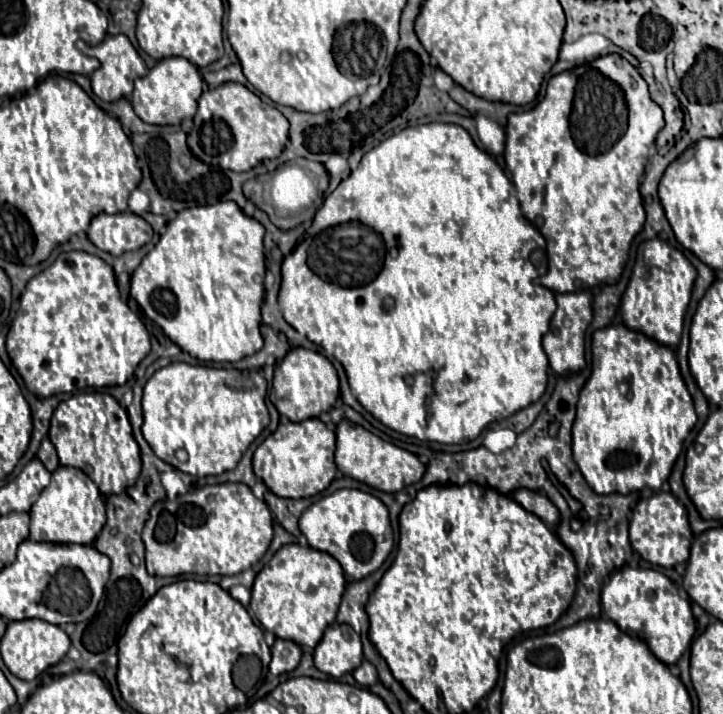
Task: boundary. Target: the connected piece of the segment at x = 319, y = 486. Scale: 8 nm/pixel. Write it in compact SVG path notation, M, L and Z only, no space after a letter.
M307 419L301 423L285 421L253 453L253 473L277 497L289 499L313 497L325 491L335 477L337 467L333 463L333 453L335 433L329 431L323 421L319 419Z

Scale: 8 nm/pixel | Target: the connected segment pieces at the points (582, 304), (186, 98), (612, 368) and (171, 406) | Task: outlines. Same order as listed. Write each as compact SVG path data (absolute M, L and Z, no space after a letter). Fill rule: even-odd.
M587 291L559 293L559 295L555 295L555 301L557 301L557 311L551 319L549 333L543 337L543 349L549 357L551 369L557 375L567 377L571 373L579 373L585 367L585 329L593 319L591 297Z
M183 57L161 59L145 77L137 77L131 105L141 121L151 125L181 125L185 117L193 117L203 91L203 79L195 65Z
M611 325L595 331L591 351L591 377L581 389L577 417L572 427L573 459L589 487L599 495L627 495L645 487L659 491L663 481L671 475L673 463L679 457L689 431L697 423L693 399L681 379L675 353L625 325Z
M171 363L159 371L145 383L143 389L143 437L151 445L153 453L175 469L195 475L209 477L221 475L223 471L235 469L245 449L259 437L270 423L266 407L267 381L257 370L213 369L201 365L187 363ZM185 449L189 459L185 463L177 461L175 451Z

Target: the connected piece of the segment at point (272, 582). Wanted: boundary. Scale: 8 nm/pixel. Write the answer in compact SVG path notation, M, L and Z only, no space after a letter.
M297 543L283 545L255 577L249 611L261 627L275 633L279 639L315 649L323 631L335 621L343 591L345 575L337 559Z

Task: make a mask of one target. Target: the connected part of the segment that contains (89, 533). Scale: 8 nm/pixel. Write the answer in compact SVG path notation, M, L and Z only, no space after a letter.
M59 467L53 471L51 485L41 491L31 511L31 535L35 543L81 543L91 545L105 525L105 503L97 485L75 467Z

